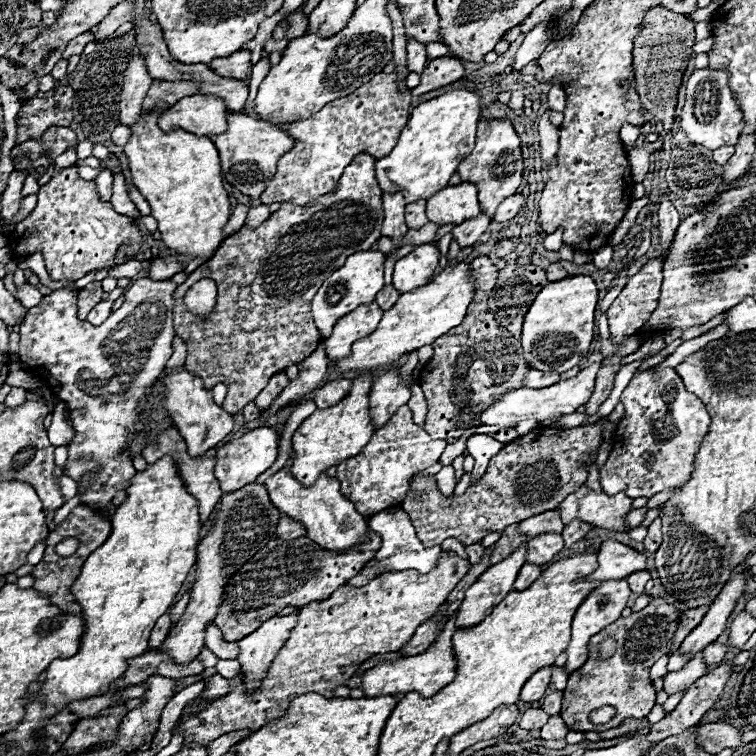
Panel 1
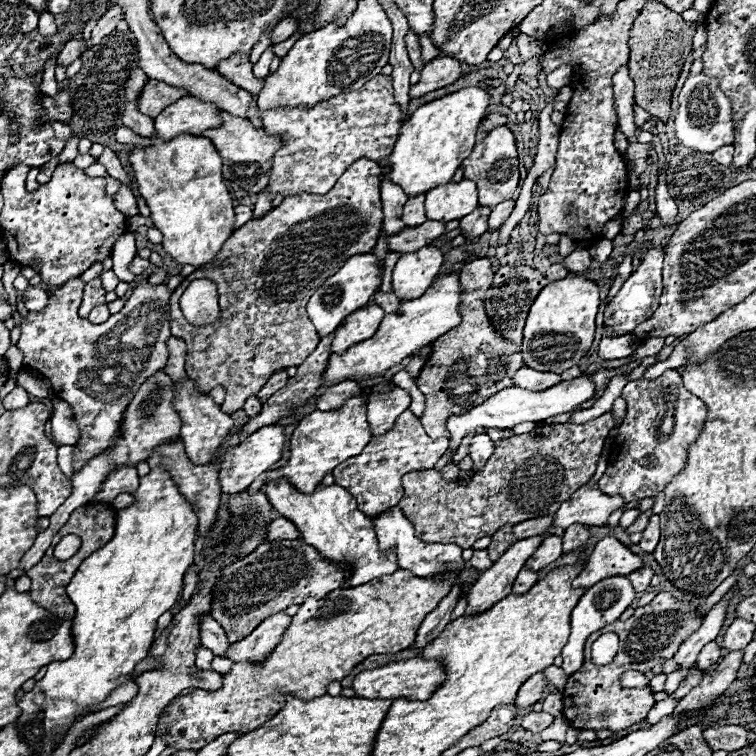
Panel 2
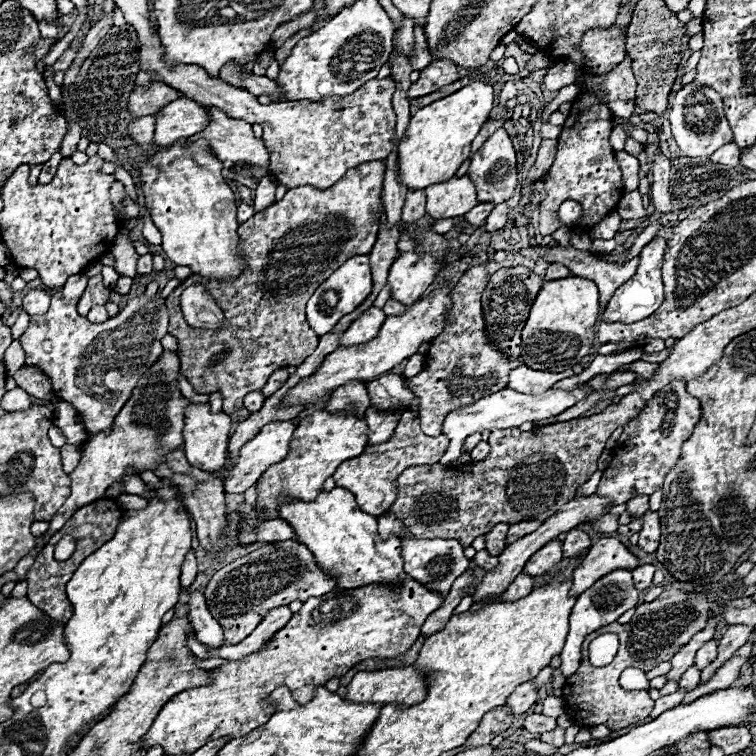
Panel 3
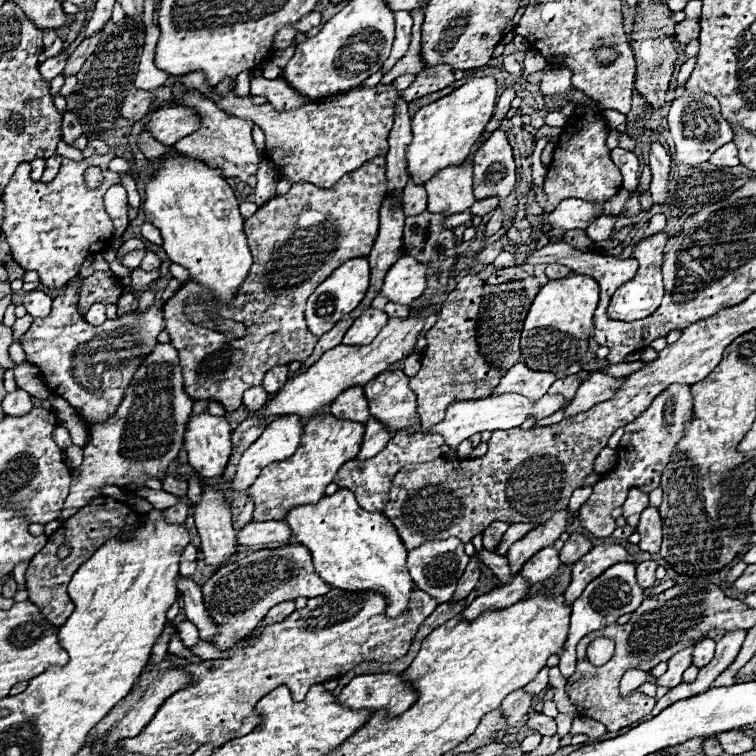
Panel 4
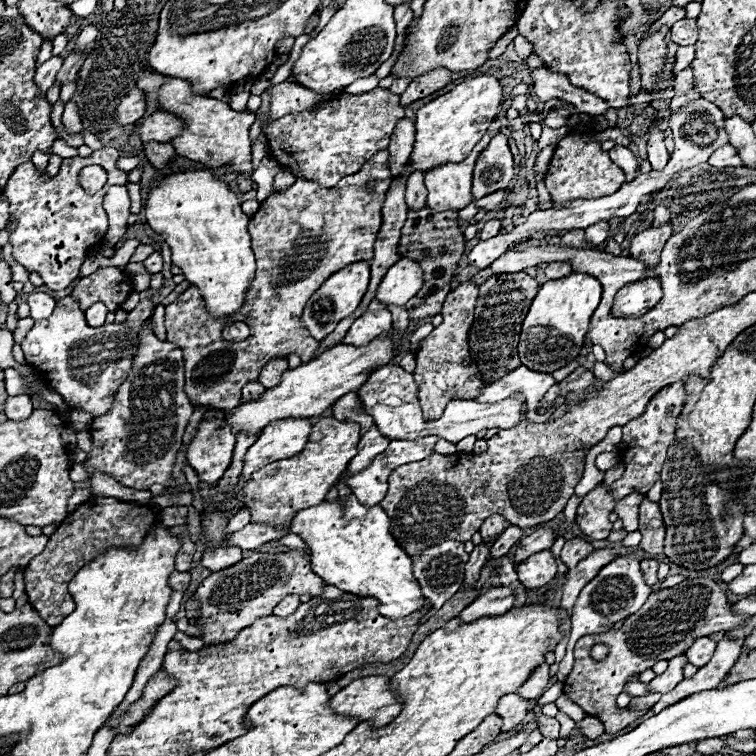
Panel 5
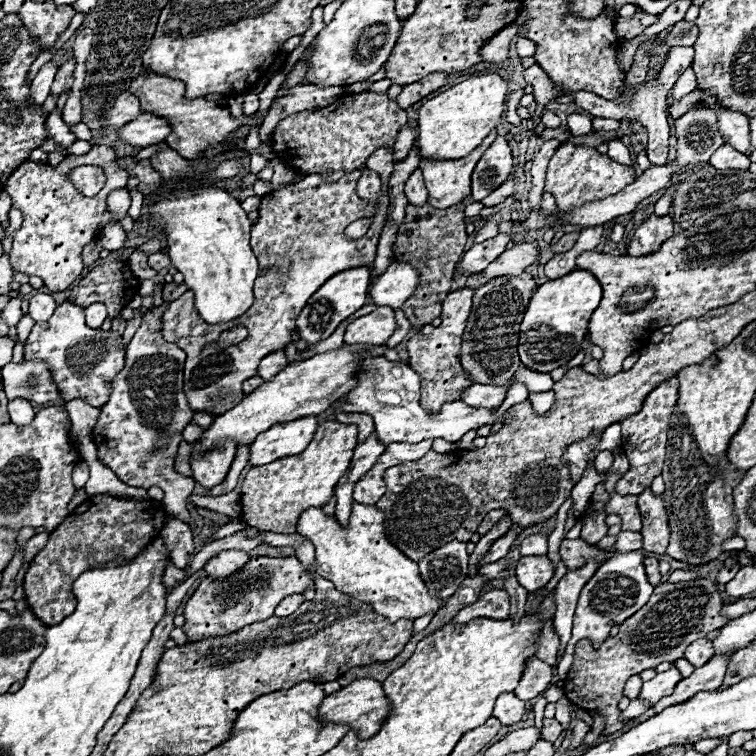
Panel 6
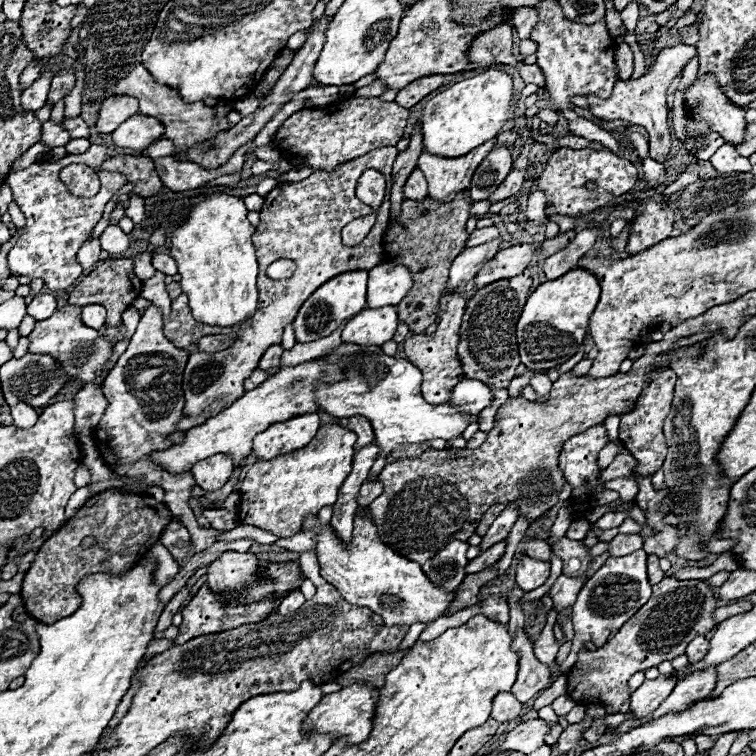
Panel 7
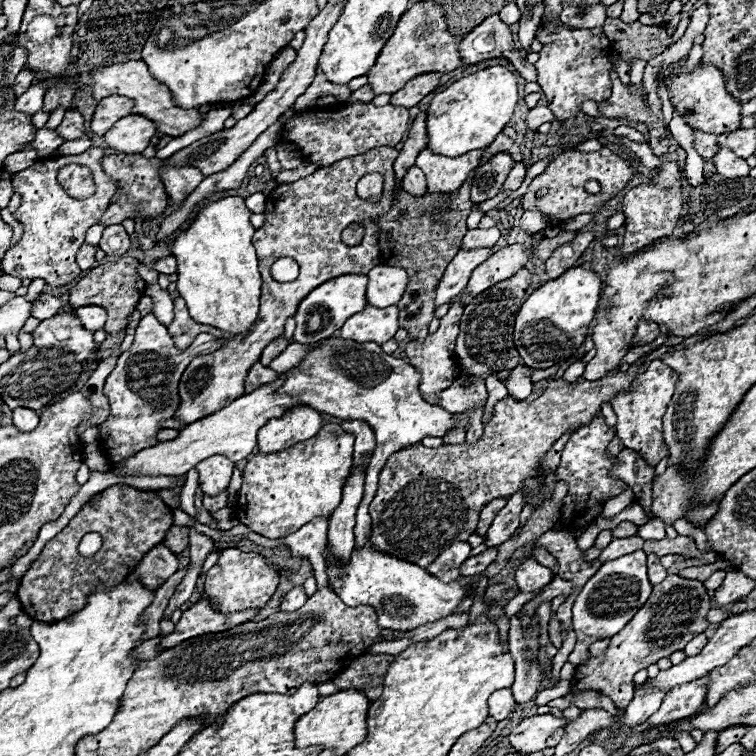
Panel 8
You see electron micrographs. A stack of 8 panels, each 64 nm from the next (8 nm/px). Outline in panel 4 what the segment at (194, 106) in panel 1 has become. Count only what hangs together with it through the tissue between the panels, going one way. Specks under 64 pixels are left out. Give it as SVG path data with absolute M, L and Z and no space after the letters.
M166 104L152 114L146 130L158 142L172 146L182 136L198 130L198 116L194 114L194 110L190 110L186 106Z

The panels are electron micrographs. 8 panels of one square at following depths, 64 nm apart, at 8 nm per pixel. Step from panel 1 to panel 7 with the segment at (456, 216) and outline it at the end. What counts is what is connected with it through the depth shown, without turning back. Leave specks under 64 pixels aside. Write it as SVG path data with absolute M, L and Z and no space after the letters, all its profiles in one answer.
M492 138L480 148L460 158L442 158L422 152L418 158L418 168L426 174L428 196L434 200L450 202L460 190L466 190L470 186L470 178L474 170L490 154L495 143L496 138Z

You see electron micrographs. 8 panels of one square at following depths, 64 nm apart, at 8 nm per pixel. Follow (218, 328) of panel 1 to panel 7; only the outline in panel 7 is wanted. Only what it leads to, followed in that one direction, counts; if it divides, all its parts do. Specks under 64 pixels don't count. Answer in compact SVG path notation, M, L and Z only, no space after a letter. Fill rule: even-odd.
M384 146L370 150L364 156L358 156L356 160L344 162L338 168L326 172L326 170L316 170L312 172L306 180L302 182L280 182L266 198L264 198L264 208L260 210L260 224L256 226L256 232L252 236L256 256L258 256L258 312L252 316L238 332L232 332L236 336L234 344L222 352L206 354L196 350L198 338L212 334L208 324L198 324L190 316L190 308L186 304L186 296L178 296L172 302L172 316L164 324L164 334L182 350L190 352L190 360L184 370L182 378L182 392L186 398L184 404L184 416L186 418L196 418L196 416L216 416L222 412L226 406L230 406L238 396L244 394L244 380L252 374L252 370L258 366L258 360L262 358L262 352L266 348L280 344L282 342L282 330L286 324L294 320L298 314L298 308L304 304L304 300L320 288L320 284L328 282L330 278L344 274L344 272L354 272L354 270L370 270L376 264L380 264L382 258L382 234L386 230L388 218L390 218L390 188L392 188L392 164L398 156L396 146ZM368 168L380 170L386 178L386 196L382 206L376 212L376 222L368 236L358 244L358 246L344 246L340 240L340 230L352 222L354 218L368 216L374 212L368 204L360 202L354 194L356 182L360 174ZM280 258L290 258L296 264L296 272L288 280L270 280L266 276L266 268L280 260Z

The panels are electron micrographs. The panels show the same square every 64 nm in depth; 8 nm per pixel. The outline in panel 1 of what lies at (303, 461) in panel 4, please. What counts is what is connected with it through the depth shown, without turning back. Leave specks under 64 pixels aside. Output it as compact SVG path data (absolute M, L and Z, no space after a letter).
M368 374L358 376L352 382L352 390L346 398L342 398L334 408L316 410L312 416L308 416L292 438L294 448L294 464L290 468L290 474L302 484L312 486L314 480L322 472L326 472L330 466L338 466L342 460L348 460L350 456L356 456L362 452L362 448L370 442L374 434L374 424L368 414L368 392L372 388L372 380Z

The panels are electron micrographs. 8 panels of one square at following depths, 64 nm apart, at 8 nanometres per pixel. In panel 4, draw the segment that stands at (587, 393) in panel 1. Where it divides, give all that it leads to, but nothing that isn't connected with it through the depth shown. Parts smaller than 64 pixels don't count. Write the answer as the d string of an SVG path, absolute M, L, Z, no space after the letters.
M502 394L502 396L496 396L496 398L480 398L480 400L462 400L462 402L452 402L446 410L446 418L438 424L434 424L430 428L430 434L440 434L444 436L446 444L452 446L452 449L455 450L453 453L447 455L447 458L455 458L456 450L458 444L466 438L470 438L472 434L478 434L478 432L484 432L484 430L510 430L510 428L516 428L520 426L526 418L530 416L536 416L538 420L540 418L546 418L554 412L558 412L560 408L564 406L564 396L560 394L554 394L554 396L542 396L538 402L530 402L528 398L520 396L520 394Z

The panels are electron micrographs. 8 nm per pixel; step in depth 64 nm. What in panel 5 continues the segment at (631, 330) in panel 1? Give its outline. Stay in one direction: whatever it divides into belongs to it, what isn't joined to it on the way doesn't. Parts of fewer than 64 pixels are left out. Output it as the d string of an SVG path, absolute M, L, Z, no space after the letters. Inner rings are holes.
M670 222L662 226L648 226L630 240L630 256L646 262L648 266L654 266L658 264L658 256L670 236L672 236ZM654 278L640 280L638 284L627 284L622 287L622 292L618 292L612 312L614 316L626 318L642 316L660 300L660 296L662 296L660 284Z

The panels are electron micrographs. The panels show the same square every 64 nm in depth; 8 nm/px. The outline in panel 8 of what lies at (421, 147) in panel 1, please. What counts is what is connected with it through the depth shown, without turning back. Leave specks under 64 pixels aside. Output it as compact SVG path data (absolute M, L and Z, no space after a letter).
M490 66L452 82L444 92L434 96L428 108L428 148L444 156L462 156L462 152L486 148L510 122L516 102L518 82L504 66Z

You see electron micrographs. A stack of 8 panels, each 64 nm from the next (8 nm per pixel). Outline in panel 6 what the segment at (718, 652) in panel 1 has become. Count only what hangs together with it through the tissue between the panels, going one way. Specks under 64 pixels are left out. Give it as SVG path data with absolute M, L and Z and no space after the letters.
M700 638L700 640L694 640L694 642L686 648L684 658L686 658L690 664L694 664L694 666L698 668L698 666L706 664L706 662L712 658L712 654L714 654L712 640L708 640L708 638Z

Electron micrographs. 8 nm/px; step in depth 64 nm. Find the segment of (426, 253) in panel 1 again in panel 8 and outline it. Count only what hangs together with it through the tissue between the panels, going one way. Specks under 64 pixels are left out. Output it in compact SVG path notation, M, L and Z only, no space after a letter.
M378 264L376 268L372 268L368 272L368 278L370 282L368 282L366 300L370 306L376 308L398 304L408 284L408 276L404 268L386 266L386 264Z

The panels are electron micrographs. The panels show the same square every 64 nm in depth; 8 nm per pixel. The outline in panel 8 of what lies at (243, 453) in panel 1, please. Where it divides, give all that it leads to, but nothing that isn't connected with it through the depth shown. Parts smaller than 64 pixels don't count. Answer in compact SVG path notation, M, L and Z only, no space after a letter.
M310 406L290 408L284 416L272 418L258 432L260 452L278 452L290 444L308 440L322 428L322 414Z

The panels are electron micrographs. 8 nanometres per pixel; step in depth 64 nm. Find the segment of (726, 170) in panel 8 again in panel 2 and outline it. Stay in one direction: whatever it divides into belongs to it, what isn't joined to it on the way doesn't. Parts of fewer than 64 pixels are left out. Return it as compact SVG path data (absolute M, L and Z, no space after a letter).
M722 146L722 148L718 148L712 156L714 156L714 160L716 160L718 164L730 166L730 164L732 164L732 156L734 156L734 146Z

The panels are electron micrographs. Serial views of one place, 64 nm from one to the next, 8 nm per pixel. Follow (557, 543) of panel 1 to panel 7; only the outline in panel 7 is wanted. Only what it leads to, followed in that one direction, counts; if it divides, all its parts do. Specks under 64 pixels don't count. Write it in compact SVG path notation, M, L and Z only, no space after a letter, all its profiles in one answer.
M522 558L522 562L518 564L516 570L516 584L524 590L536 590L538 586L542 586L550 576L550 562L540 562L534 558Z

